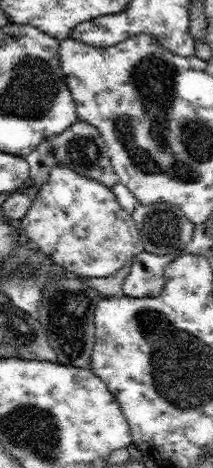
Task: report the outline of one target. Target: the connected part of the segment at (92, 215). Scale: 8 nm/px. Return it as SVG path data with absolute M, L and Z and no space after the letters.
M64 164L50 167L48 180L41 184L28 212L21 218L21 228L30 240L38 244L39 250L49 256L55 264L64 267L69 275L106 278L116 270L124 268L126 262L144 251L138 227L133 216L122 208L113 190L92 178L78 175Z

